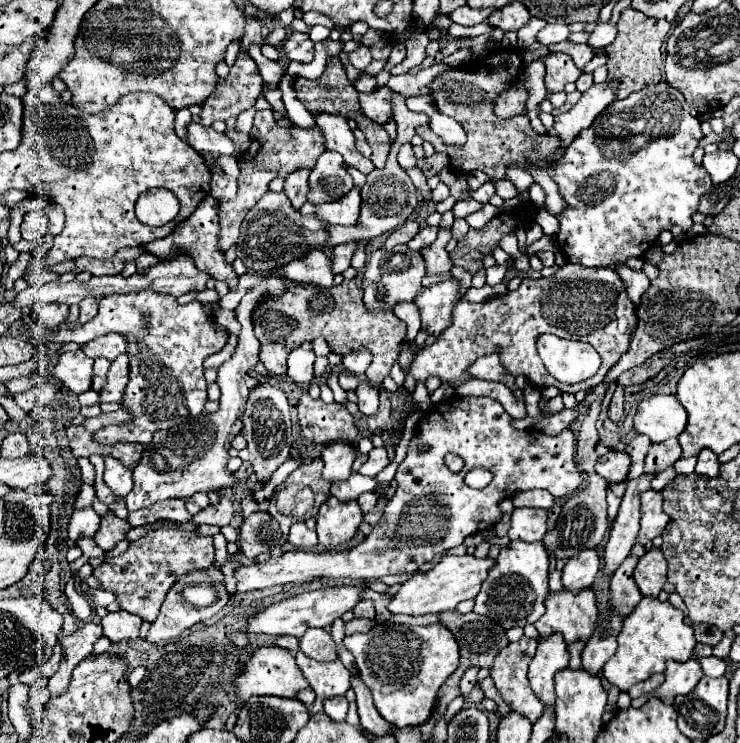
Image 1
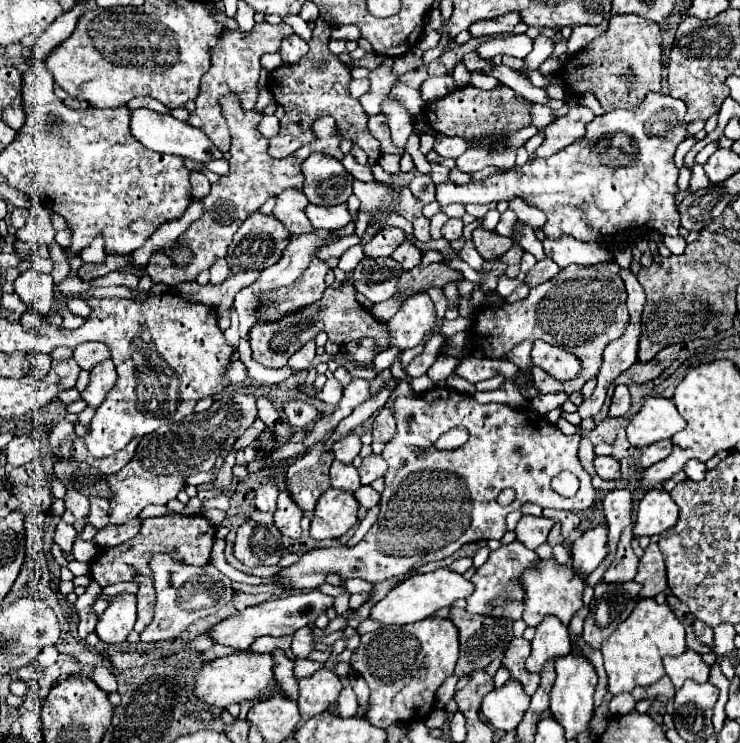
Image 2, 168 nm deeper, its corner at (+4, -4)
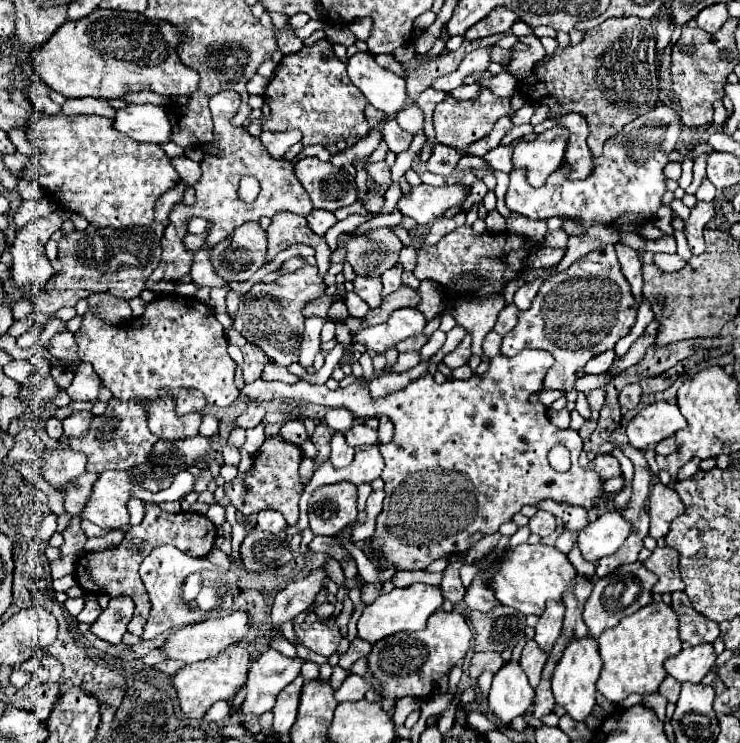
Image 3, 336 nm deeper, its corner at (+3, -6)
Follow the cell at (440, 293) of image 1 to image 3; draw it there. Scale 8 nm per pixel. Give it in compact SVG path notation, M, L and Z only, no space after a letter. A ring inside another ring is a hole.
M401 308L401 310L395 310L387 322L353 334L353 344L361 344L367 350L383 354L389 348L403 342L405 338L421 334L425 326L427 326L427 320L421 310Z

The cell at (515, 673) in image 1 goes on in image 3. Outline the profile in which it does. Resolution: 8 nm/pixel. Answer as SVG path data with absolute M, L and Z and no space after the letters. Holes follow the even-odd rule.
M527 640L525 648L523 648L523 654L521 654L521 660L519 660L519 666L525 670L527 678L529 678L529 684L533 688L537 688L539 684L539 678L541 678L541 670L547 662L547 654L541 652L541 648L537 646L535 640Z

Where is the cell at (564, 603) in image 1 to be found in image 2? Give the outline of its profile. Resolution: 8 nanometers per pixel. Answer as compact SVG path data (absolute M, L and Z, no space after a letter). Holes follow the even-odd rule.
M554 558L550 560L538 560L532 568L524 570L520 576L520 584L524 590L524 612L522 620L528 626L540 624L540 620L546 614L558 616L566 626L570 624L576 610L582 608L582 592L584 592L584 580L574 572L570 564L558 564Z

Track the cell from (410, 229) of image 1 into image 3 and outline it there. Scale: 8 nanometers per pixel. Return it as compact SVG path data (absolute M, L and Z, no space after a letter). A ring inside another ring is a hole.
M377 228L361 238L349 238L345 244L347 260L355 274L381 276L385 270L399 262L401 240L387 228Z

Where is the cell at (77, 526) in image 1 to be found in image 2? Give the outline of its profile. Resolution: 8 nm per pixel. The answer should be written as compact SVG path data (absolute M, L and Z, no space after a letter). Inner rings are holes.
M68 490L64 496L64 514L62 520L68 524L74 524L76 520L86 520L88 516L88 496L76 492L76 490Z

